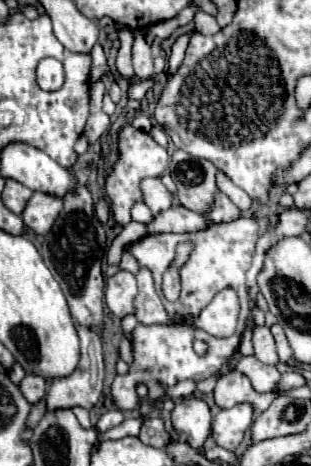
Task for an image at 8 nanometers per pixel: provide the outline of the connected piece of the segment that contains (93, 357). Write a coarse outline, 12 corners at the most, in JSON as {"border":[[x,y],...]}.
{"border":[[77,327],[77,369],[53,379],[55,407],[85,407],[101,397],[103,349],[93,327]]}

